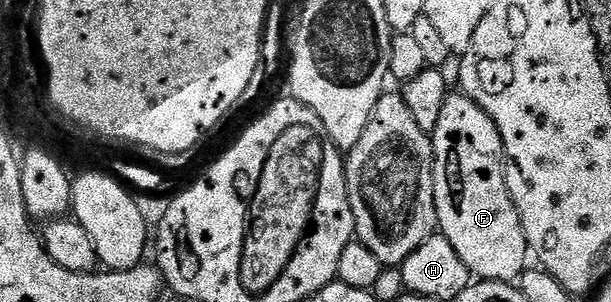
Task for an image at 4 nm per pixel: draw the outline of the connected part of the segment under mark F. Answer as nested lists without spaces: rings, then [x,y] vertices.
[[[449,94],[430,138],[439,234],[454,245],[454,253],[462,257],[466,269],[477,280],[519,280],[529,266],[530,248],[508,192],[503,139],[494,120],[465,94]]]

